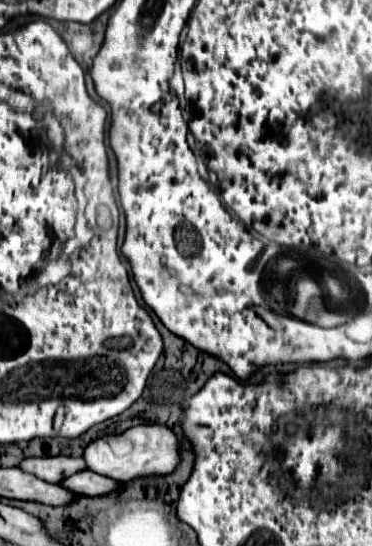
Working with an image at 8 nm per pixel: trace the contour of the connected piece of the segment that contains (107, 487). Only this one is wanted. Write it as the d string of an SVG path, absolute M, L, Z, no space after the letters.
M84 470L80 474L74 474L70 478L66 478L64 482L60 482L60 486L76 492L76 494L88 494L88 496L100 496L100 494L110 494L112 490L116 490L116 486L120 486L120 482L114 482L108 476L100 476L96 472Z

